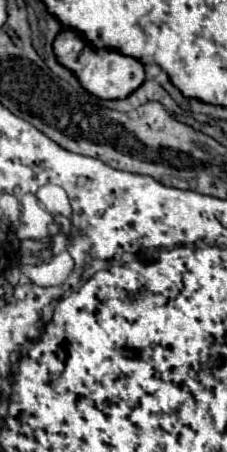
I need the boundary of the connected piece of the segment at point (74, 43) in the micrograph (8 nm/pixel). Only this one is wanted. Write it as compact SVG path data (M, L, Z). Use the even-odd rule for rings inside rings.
M63 29L55 37L53 51L57 55L57 61L77 75L83 89L87 89L89 93L93 93L101 99L125 99L145 81L143 63L139 59L123 55L119 51L109 51L105 55L99 55L97 49L87 39L83 39L81 33L77 33L73 29Z

